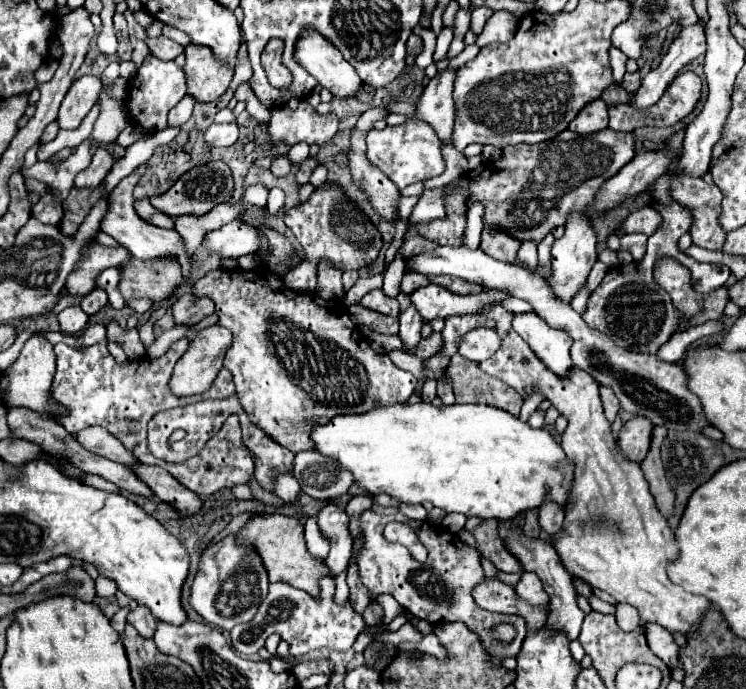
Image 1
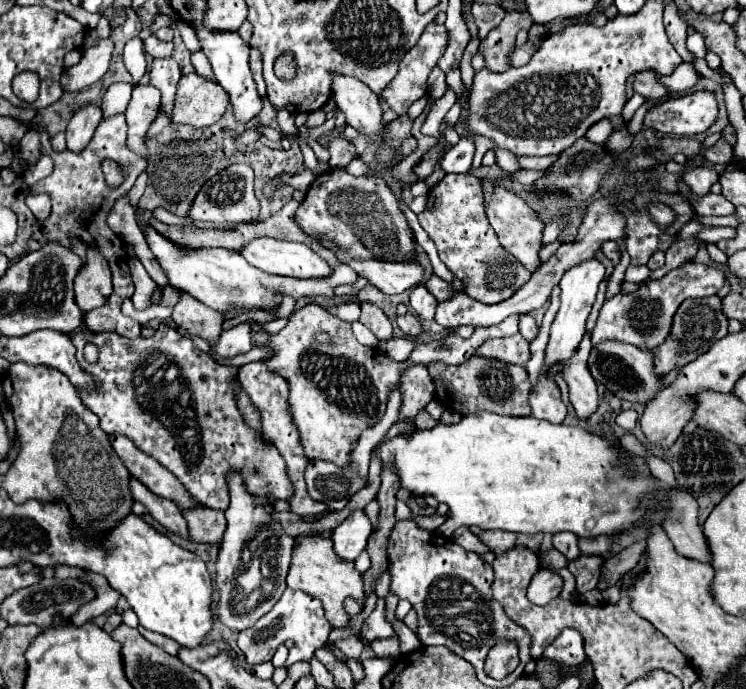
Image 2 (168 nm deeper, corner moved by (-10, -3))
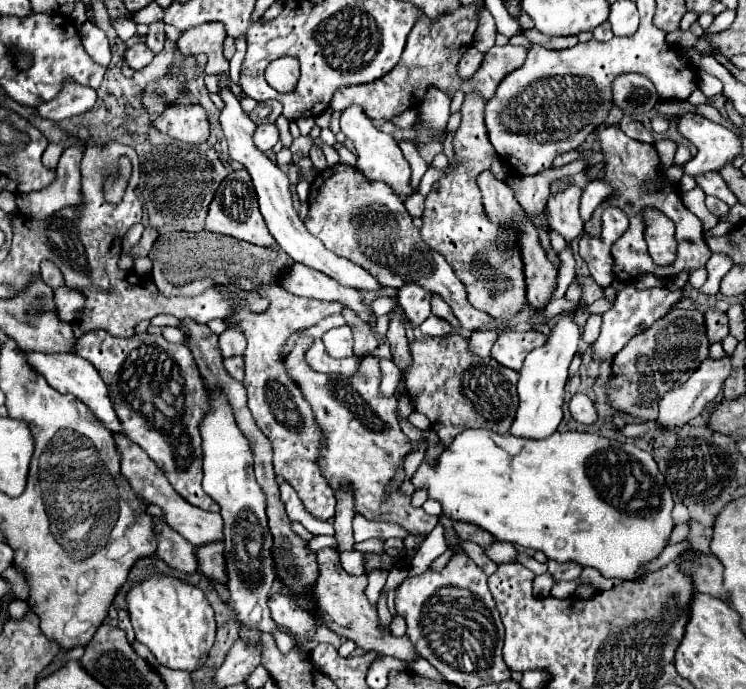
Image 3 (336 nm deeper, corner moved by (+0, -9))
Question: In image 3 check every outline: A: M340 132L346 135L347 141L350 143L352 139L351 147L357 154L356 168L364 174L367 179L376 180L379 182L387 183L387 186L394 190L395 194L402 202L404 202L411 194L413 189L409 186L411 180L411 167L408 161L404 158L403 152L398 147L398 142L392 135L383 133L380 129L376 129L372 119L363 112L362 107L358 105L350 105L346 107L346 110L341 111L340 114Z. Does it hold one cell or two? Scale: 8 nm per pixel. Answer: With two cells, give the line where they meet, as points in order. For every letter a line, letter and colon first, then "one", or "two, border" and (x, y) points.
A: one

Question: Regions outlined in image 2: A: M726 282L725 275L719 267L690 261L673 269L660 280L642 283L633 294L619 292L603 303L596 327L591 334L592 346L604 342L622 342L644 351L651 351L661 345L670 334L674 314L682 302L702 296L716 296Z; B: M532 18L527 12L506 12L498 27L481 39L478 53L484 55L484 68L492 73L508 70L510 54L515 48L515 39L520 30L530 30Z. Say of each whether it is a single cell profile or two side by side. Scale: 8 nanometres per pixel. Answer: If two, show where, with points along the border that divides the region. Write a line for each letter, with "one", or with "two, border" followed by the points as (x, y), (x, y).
A: one
B: one

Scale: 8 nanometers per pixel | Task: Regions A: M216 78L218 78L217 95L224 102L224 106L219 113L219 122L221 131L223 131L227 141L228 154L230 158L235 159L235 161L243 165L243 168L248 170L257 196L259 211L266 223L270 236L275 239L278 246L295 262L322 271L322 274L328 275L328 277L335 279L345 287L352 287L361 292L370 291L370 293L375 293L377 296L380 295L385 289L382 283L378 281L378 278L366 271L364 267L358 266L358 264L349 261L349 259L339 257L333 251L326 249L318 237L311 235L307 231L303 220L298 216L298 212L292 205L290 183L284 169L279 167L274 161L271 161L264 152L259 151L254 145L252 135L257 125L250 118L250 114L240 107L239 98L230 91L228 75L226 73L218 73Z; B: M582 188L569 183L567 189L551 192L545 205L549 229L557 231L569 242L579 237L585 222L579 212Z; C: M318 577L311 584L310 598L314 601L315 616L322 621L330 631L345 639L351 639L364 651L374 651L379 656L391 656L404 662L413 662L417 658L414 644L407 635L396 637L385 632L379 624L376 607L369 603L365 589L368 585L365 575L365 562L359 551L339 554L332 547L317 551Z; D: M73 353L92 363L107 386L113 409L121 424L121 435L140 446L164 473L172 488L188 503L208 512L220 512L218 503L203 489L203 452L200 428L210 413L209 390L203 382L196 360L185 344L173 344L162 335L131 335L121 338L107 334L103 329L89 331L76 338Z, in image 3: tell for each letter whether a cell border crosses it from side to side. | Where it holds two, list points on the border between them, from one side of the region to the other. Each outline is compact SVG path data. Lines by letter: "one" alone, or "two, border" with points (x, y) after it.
A: one
B: one
C: two, border (339, 554), (338, 562), (347, 572), (354, 575), (364, 574)
D: one

